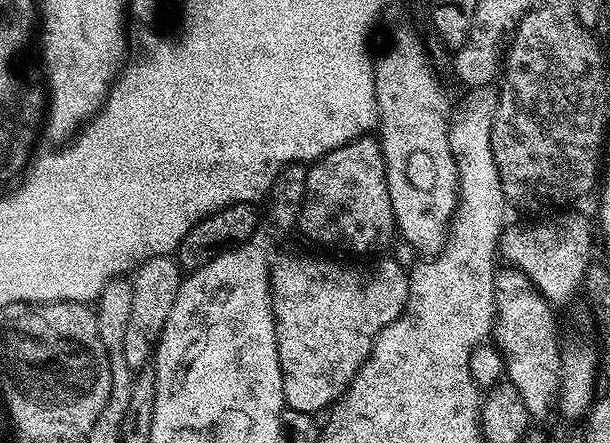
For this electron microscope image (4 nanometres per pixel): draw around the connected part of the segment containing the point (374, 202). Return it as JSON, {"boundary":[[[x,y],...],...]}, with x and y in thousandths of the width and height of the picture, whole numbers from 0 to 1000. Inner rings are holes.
{"boundary":[[[590,305],[544,345],[534,345],[505,379],[497,479],[490,485],[487,517],[523,553],[544,553],[575,571],[615,571],[641,542],[649,542],[648,488],[634,438],[634,370],[620,307]]]}

